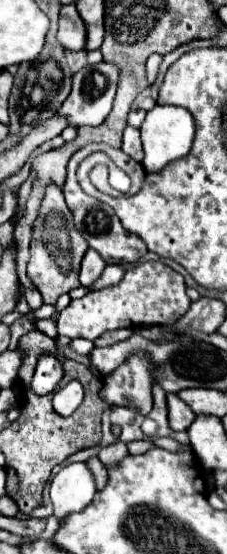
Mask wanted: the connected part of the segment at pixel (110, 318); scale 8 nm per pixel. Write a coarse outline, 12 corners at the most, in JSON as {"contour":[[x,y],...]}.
{"contour":[[161,261],[73,299],[57,337],[183,317],[187,285]]}

